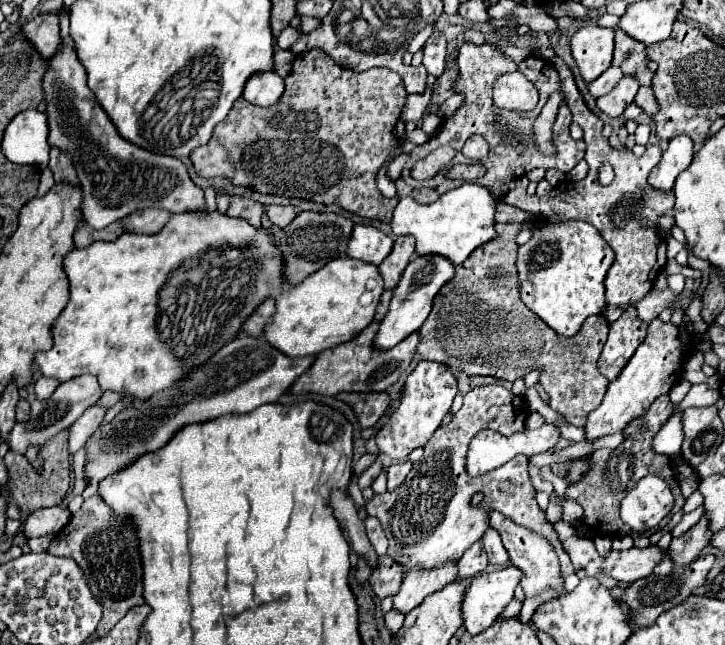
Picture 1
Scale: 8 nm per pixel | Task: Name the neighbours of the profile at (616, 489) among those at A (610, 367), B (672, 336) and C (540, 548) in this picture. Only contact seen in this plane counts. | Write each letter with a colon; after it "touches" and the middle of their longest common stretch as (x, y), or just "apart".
A: apart
B: touches (646, 410)
C: apart

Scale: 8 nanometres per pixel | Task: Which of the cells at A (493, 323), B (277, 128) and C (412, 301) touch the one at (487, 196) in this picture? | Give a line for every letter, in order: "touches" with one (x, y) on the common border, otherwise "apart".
A: touches (481, 245)
B: touches (394, 210)
C: touches (438, 254)

